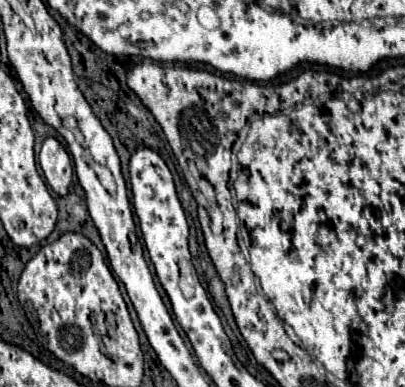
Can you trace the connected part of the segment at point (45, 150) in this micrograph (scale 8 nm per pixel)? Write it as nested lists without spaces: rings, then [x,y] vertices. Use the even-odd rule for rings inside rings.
[[[47,137],[43,141],[41,153],[39,153],[39,165],[43,169],[43,175],[49,187],[61,197],[67,195],[73,179],[73,165],[67,149],[55,137]]]

